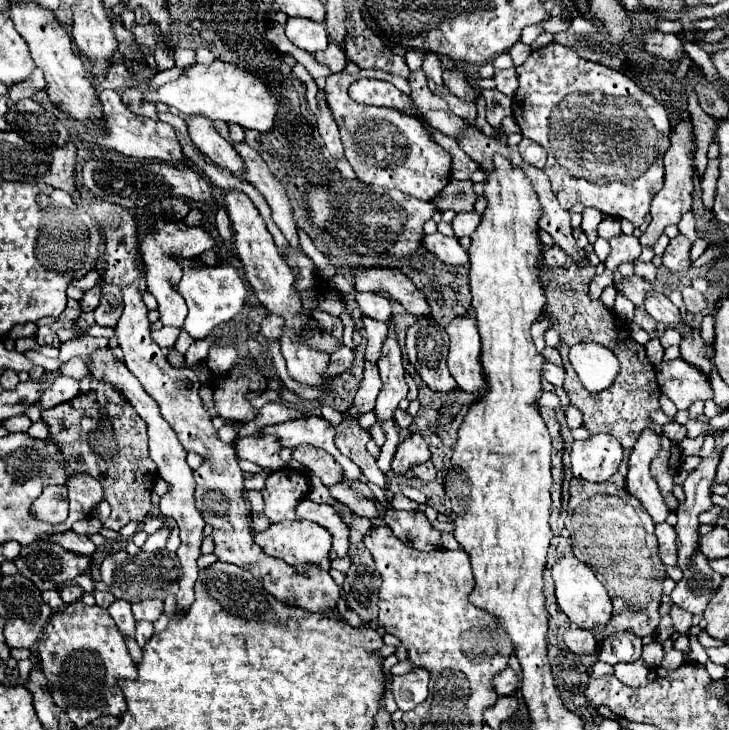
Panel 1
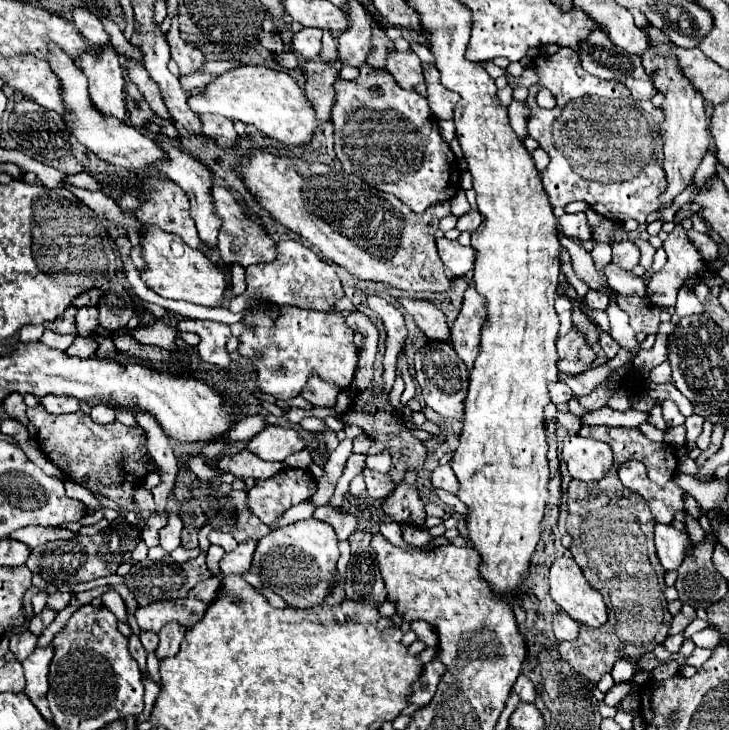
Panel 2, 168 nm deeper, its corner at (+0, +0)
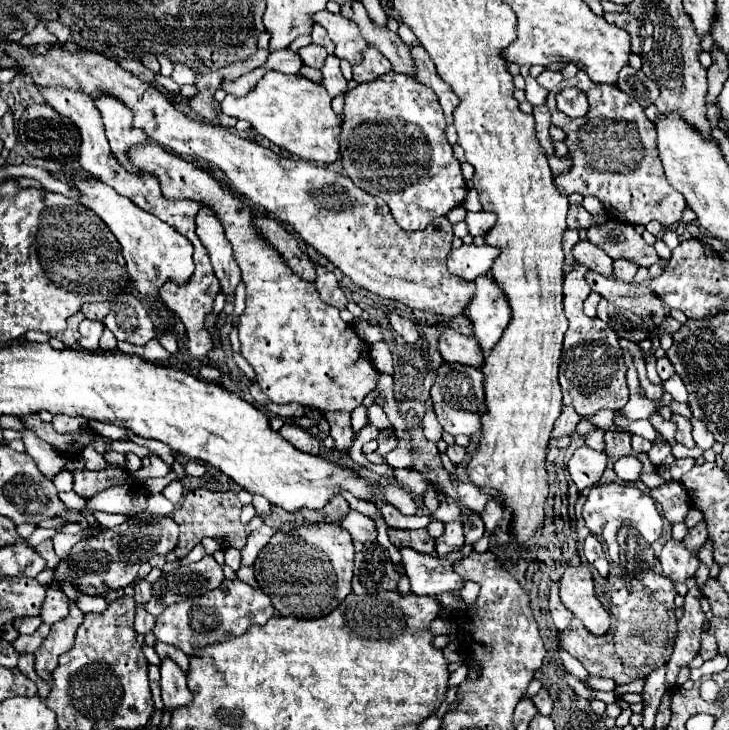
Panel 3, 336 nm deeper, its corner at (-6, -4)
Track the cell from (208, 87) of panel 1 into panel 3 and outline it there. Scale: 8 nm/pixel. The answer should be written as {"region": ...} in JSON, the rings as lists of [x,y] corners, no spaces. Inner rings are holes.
{"region":[[[268,72],[248,96],[236,98],[228,94],[222,102],[222,110],[238,120],[248,120],[258,134],[302,160],[332,164],[340,154],[338,140],[344,120],[334,114],[330,102],[332,98],[328,98],[328,92],[324,92],[320,84],[300,74],[288,76],[282,72]]]}

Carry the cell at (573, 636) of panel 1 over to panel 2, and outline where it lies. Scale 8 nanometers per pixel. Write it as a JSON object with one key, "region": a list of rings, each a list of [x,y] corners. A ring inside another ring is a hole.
{"region":[[[558,612],[554,616],[554,634],[560,642],[576,640],[578,632],[580,632],[580,624],[576,620],[572,620],[566,612]]]}

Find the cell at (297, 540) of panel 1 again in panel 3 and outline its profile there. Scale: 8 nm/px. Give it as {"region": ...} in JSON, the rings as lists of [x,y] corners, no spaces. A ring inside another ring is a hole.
{"region":[[[332,524],[276,532],[254,562],[256,582],[262,592],[270,596],[280,616],[294,618],[322,618],[330,614],[352,592],[352,570],[352,538],[344,528]]]}

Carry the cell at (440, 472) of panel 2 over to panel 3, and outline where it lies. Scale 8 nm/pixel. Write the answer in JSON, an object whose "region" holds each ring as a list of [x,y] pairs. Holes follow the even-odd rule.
{"region":[[[462,482],[462,484],[458,484],[458,500],[468,510],[480,514],[488,502],[488,496],[482,494],[472,482]]]}

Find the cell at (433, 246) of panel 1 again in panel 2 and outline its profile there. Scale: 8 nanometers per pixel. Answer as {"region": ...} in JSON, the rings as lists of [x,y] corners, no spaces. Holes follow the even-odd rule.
{"region":[[[446,238],[436,240],[436,246],[444,266],[454,276],[464,276],[474,268],[474,250],[470,246],[460,246],[456,240],[446,240]]]}

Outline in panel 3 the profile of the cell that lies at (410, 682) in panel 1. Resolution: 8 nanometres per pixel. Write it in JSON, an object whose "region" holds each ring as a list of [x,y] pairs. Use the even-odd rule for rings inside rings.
{"region":[[[464,662],[450,664],[450,688],[462,684],[466,680],[466,676],[468,676],[468,666]]]}

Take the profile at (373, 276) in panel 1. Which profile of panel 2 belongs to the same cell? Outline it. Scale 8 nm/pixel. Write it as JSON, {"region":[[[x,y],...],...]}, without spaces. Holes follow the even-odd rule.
{"region":[[[400,298],[400,302],[430,340],[448,340],[450,328],[446,324],[446,316],[430,300]]]}

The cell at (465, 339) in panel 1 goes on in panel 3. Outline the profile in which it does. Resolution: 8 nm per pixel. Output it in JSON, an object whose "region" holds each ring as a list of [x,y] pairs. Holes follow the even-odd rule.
{"region":[[[484,274],[476,280],[476,296],[468,306],[468,316],[474,326],[474,336],[484,352],[496,346],[504,328],[510,324],[510,308],[508,300],[504,300],[504,292],[492,284],[492,276]]]}

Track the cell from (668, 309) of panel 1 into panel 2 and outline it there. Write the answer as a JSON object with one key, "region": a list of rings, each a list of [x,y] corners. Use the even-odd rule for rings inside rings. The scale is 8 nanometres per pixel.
{"region":[[[614,264],[606,266],[606,278],[612,290],[616,290],[618,294],[626,294],[626,296],[638,296],[638,298],[648,298],[646,294],[646,282],[638,276],[634,276],[628,270],[622,270]]]}

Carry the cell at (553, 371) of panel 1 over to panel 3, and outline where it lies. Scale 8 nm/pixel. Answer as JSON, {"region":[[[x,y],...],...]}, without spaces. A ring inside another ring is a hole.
{"region":[[[564,406],[564,408],[562,408],[562,414],[558,416],[558,420],[556,420],[556,424],[554,424],[552,438],[558,440],[558,438],[562,438],[562,436],[574,436],[578,422],[580,422],[580,416],[574,412],[574,408]]]}

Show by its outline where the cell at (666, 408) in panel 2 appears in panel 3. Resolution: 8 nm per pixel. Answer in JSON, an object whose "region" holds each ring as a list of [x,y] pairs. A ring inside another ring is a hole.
{"region":[[[654,413],[649,418],[652,426],[668,440],[668,442],[674,442],[674,436],[676,436],[676,424],[673,421],[664,421],[659,418],[659,413]]]}

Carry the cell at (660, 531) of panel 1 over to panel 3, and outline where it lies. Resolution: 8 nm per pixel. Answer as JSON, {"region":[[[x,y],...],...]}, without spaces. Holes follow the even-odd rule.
{"region":[[[668,540],[660,552],[660,564],[664,574],[672,582],[686,582],[696,574],[700,560],[696,550],[688,550],[682,540]]]}

